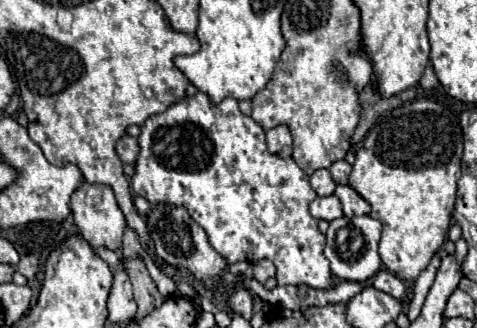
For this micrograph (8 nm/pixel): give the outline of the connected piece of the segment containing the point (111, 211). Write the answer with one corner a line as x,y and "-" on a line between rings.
82,182
80,188
72,194
72,214
74,214
74,222
80,230
80,234
84,236
86,242
90,242
90,246
98,248
98,246
106,246
110,250
118,250
120,242
122,242
122,234
126,230
126,220
124,214
120,212
120,206
114,198
112,188
104,186
104,184
88,184

